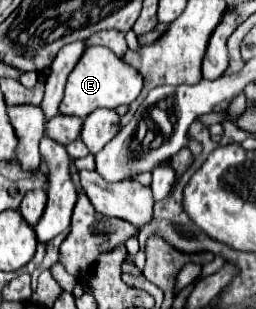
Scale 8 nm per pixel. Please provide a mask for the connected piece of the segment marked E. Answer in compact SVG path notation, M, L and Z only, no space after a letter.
M88 47L66 81L64 99L60 113L88 117L98 107L116 109L118 105L130 105L142 91L142 75L128 65L122 57L112 53L108 47Z

